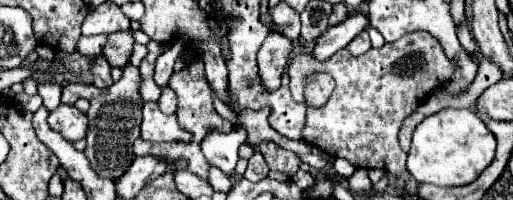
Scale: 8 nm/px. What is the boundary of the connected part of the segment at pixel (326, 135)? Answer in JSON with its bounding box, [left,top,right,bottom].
[287,31,453,177]

